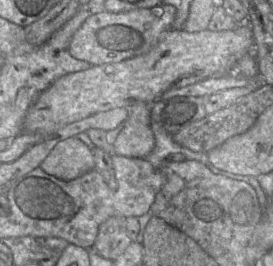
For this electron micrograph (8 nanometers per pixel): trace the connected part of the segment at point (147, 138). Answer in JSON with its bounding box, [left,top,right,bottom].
[114,100,158,158]

